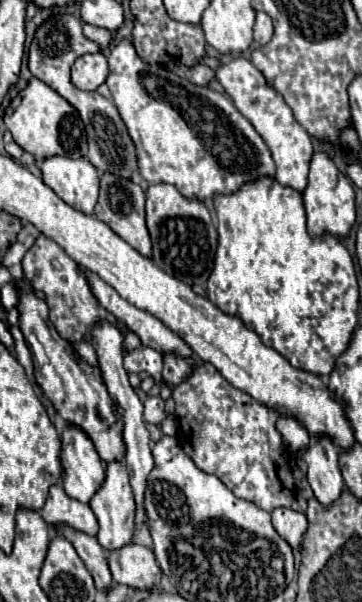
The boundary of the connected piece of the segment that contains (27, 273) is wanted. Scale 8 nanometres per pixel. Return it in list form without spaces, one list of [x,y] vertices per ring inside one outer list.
[[[44,234],[38,236],[34,246],[22,258],[22,270],[24,280],[34,290],[42,290],[46,294],[50,320],[64,340],[90,340],[90,322],[94,322],[94,318],[102,318],[102,314],[106,314],[106,318],[114,318],[96,302],[86,278],[78,270],[78,264],[52,238],[46,238]]]

